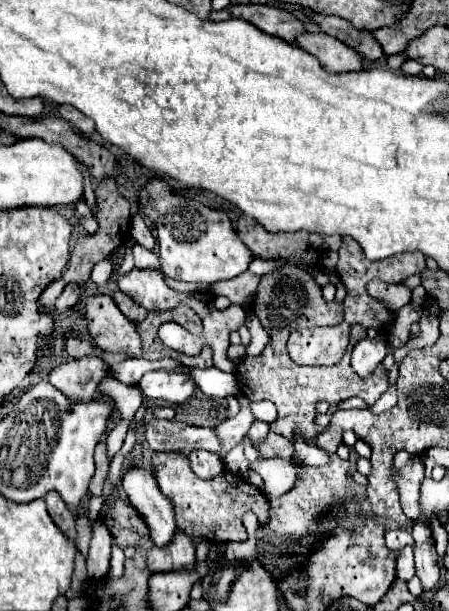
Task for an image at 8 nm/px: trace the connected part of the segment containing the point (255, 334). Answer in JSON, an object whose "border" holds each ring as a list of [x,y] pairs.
{"border":[[[247,313],[247,327],[249,327],[251,337],[253,337],[251,339],[251,345],[247,347],[247,357],[257,357],[265,349],[265,345],[269,341],[269,335],[263,331],[259,319],[253,313]]]}

